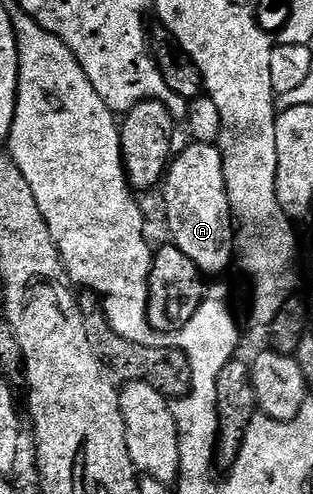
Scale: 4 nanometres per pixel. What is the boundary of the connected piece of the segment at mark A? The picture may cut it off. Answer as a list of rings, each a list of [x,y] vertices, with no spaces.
[[[194,140],[193,145],[189,145],[181,154],[174,156],[172,160],[169,161],[167,168],[163,176],[163,184],[160,186],[159,194],[165,200],[165,221],[169,224],[169,233],[171,236],[172,244],[179,247],[179,251],[183,251],[183,255],[187,255],[187,259],[191,259],[191,263],[195,263],[198,273],[202,275],[208,275],[208,273],[221,273],[225,268],[230,268],[231,262],[235,257],[234,241],[235,241],[235,229],[231,224],[231,214],[229,212],[229,200],[227,199],[227,187],[225,186],[225,176],[223,175],[223,159],[221,158],[221,153],[218,151],[216,144]]]

